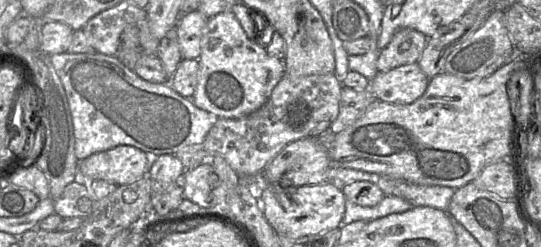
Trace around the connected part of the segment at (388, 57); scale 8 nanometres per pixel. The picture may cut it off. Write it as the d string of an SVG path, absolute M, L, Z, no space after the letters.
M411 28L397 30L388 45L379 51L377 70L386 72L401 65L417 63L427 39L423 33Z

